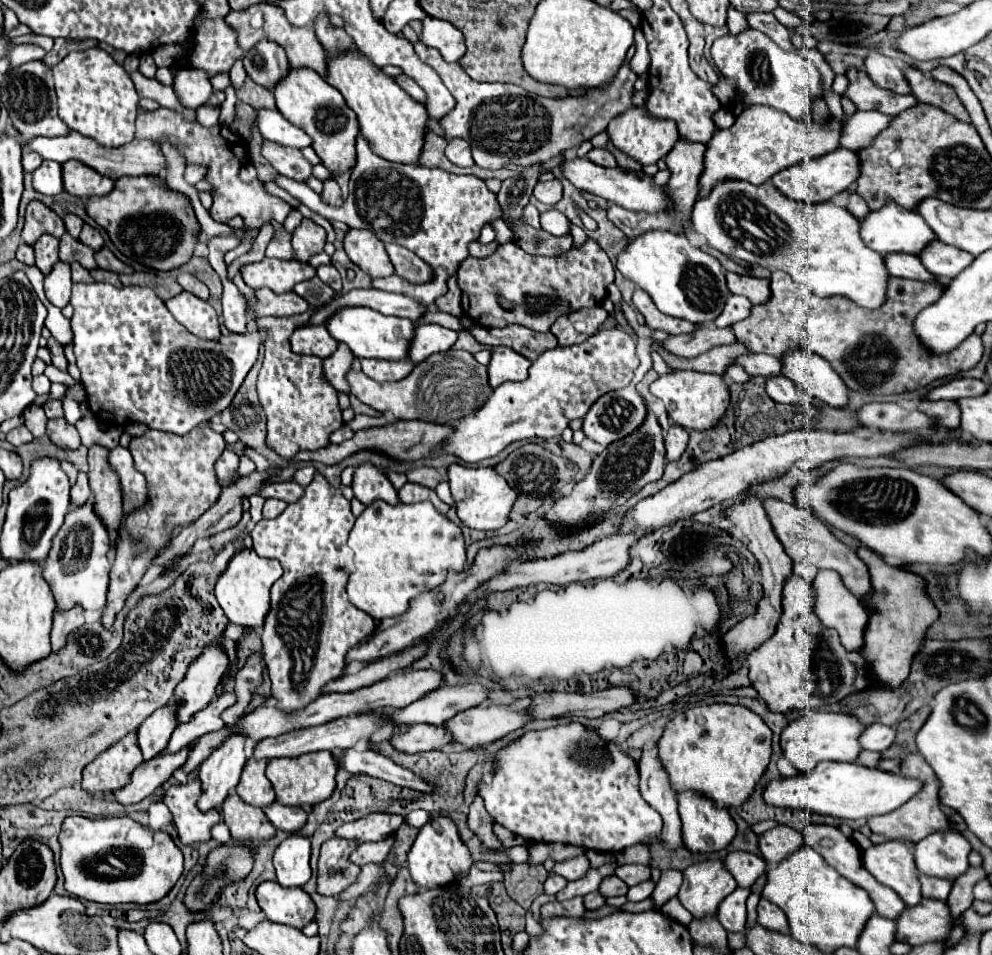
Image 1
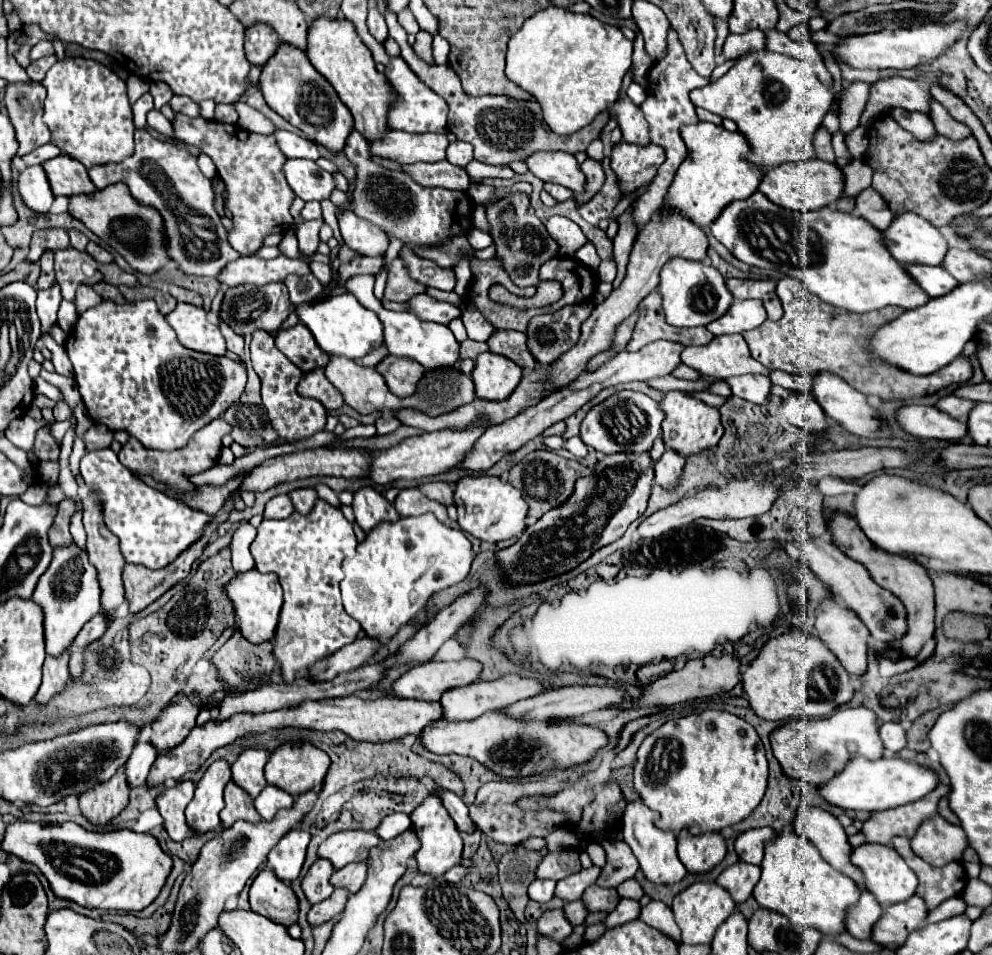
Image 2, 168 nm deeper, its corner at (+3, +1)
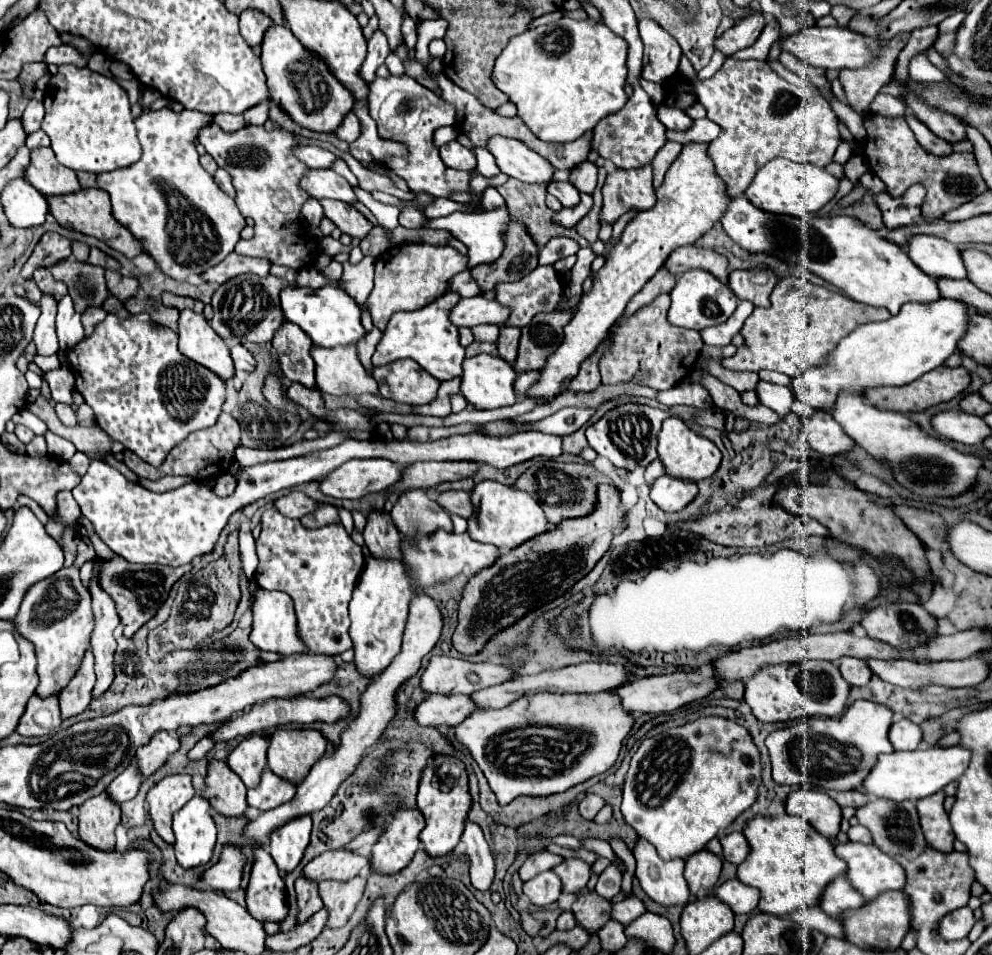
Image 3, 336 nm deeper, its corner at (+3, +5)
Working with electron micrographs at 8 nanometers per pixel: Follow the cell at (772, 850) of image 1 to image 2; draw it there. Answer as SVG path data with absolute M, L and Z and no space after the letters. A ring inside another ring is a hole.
M755 828L755 830L747 830L743 834L737 836L735 840L735 850L739 854L739 858L743 862L749 864L761 864L763 860L763 850L767 846L767 842L775 840L777 832L773 828Z

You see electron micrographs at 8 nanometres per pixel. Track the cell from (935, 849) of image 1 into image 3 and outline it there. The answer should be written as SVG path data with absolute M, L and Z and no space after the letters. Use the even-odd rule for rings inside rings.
M943 792L921 798L917 800L917 812L927 842L939 852L951 852L955 836L951 834L951 822L949 814L943 808L943 800L945 800Z

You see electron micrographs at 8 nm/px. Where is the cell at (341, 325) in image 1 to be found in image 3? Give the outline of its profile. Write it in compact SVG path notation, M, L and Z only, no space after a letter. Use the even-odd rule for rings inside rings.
M287 286L281 290L281 310L285 320L297 324L315 346L323 348L347 346L351 342L359 342L365 336L365 330L361 326L361 308L355 304L351 296L347 296L337 286L323 288Z

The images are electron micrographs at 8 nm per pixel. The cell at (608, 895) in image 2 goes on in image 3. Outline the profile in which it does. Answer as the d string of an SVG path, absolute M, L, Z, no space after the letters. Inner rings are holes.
M597 892L581 894L573 904L575 920L589 934L597 934L611 918L611 902L597 896Z

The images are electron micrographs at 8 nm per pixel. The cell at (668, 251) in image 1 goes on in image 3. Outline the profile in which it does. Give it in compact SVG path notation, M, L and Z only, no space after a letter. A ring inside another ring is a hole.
M689 270L687 274L677 276L677 284L671 290L671 308L669 308L669 322L679 328L689 330L703 330L709 326L717 326L725 322L735 308L739 306L739 298L731 292L729 286L721 284L713 274L703 270Z

